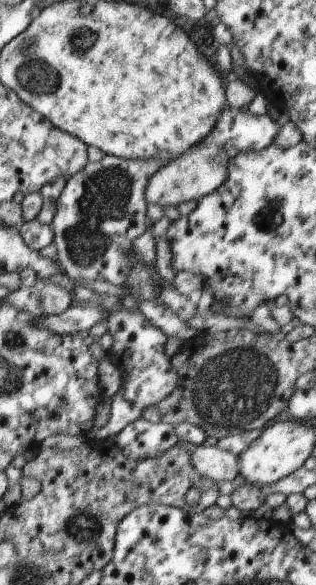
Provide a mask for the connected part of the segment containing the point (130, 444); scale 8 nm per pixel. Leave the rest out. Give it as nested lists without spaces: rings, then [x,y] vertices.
[[[142,417],[121,429],[114,439],[120,453],[130,459],[154,459],[168,451],[176,441],[173,425],[150,423]]]

